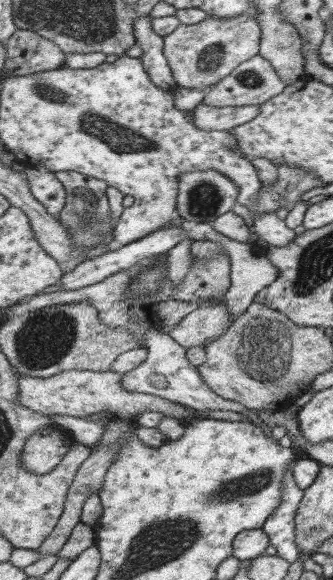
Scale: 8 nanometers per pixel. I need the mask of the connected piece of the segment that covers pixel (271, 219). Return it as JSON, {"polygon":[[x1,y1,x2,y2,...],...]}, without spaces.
{"polygon":[[274,213,252,216,253,229,261,241,280,248,294,240,293,230,286,228,284,219]]}

